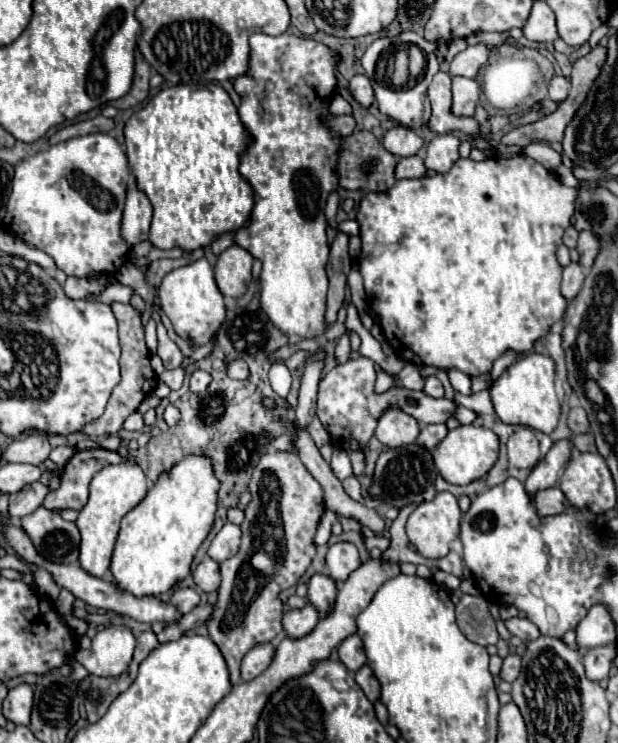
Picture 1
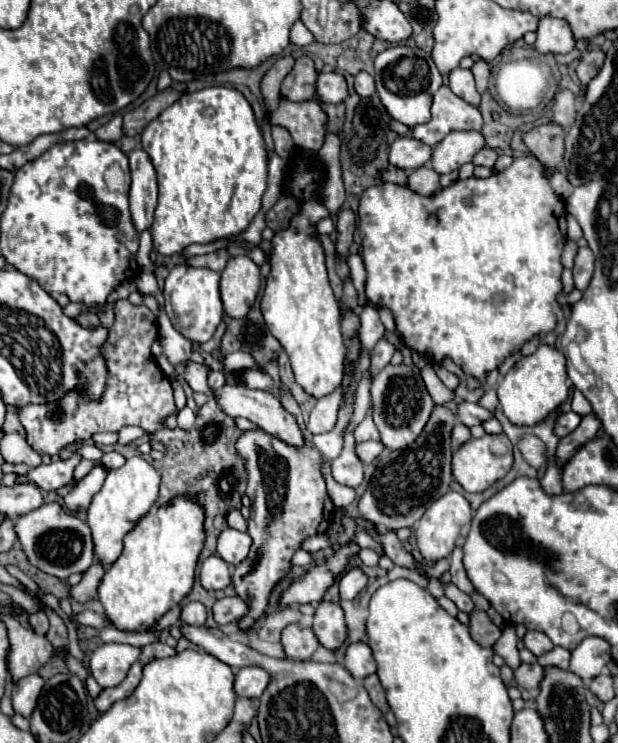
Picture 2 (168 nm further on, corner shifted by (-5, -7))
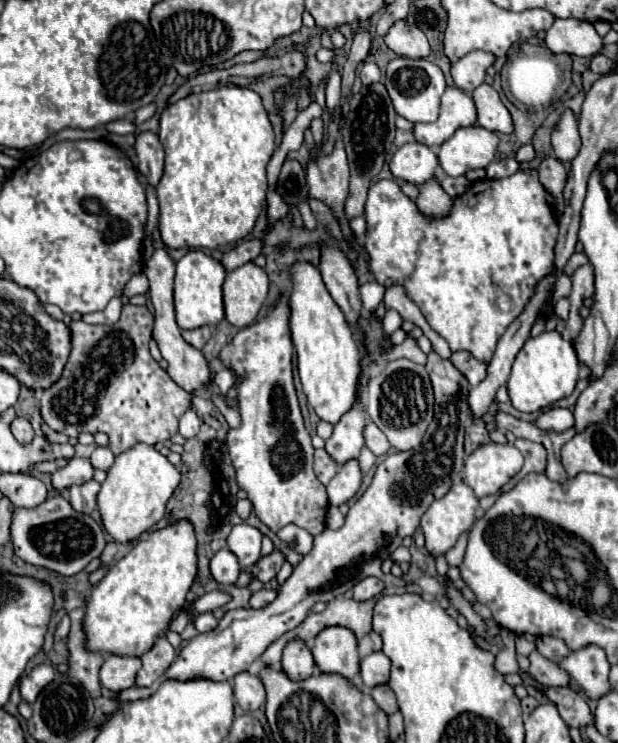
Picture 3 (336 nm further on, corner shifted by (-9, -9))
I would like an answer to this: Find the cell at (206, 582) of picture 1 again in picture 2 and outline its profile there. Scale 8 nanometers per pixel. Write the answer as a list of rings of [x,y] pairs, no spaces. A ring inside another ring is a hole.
[[[209,556],[201,566],[199,580],[201,580],[201,586],[205,590],[213,590],[213,592],[223,590],[231,584],[229,566],[219,556]]]

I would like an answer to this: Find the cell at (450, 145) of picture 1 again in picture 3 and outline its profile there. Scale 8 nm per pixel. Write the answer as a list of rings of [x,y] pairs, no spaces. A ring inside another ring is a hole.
[[[481,126],[461,128],[439,146],[439,164],[447,176],[465,176],[469,170],[487,168],[495,158],[497,144],[499,138],[491,130]]]

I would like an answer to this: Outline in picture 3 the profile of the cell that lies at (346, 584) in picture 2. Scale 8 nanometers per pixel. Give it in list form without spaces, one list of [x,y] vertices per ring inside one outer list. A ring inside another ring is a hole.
[[[365,578],[353,588],[353,600],[357,600],[357,602],[371,600],[371,598],[379,596],[383,592],[383,588],[385,588],[383,580],[379,580],[379,578]]]

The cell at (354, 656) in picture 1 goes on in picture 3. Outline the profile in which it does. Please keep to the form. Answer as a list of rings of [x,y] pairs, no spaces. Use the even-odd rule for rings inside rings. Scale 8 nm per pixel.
[[[373,652],[361,660],[361,678],[369,688],[389,682],[391,660],[383,652]]]

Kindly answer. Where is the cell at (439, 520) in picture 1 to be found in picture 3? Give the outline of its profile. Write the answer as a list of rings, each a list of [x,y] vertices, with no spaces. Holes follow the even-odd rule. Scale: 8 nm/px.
[[[461,482],[461,484],[453,484],[451,490],[435,500],[427,512],[423,514],[421,518],[421,528],[423,528],[423,534],[425,534],[425,540],[427,540],[427,550],[431,552],[431,556],[439,556],[439,554],[445,554],[447,550],[451,550],[459,538],[461,532],[467,532],[473,522],[475,522],[475,510],[479,508],[479,500],[477,496],[473,494],[473,490]]]

